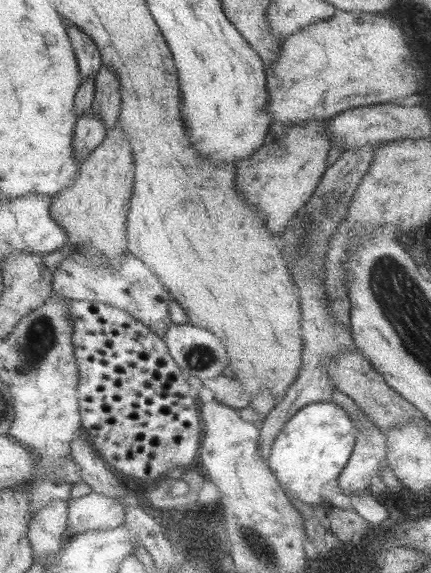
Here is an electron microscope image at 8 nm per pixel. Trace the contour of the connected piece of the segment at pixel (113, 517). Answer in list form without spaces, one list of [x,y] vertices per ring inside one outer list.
[[[95,492],[79,499],[70,499],[67,505],[66,531],[75,536],[93,531],[115,530],[125,523],[125,501],[137,507],[148,508],[133,492],[123,500],[115,500]]]

